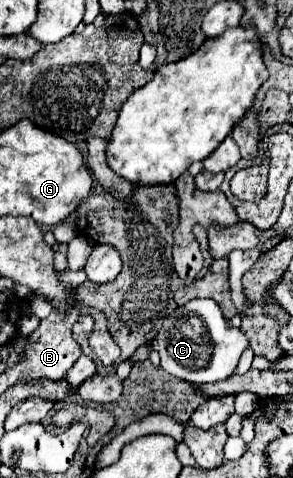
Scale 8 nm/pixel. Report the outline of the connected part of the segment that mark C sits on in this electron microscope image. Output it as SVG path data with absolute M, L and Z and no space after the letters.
M193 299L193 301L185 303L183 307L177 307L169 317L165 317L163 327L159 329L159 333L151 345L161 357L161 369L165 369L167 373L171 373L177 379L197 383L197 385L199 383L217 383L217 381L223 381L229 375L233 375L241 353L249 347L245 335L221 315L221 309L213 299Z

